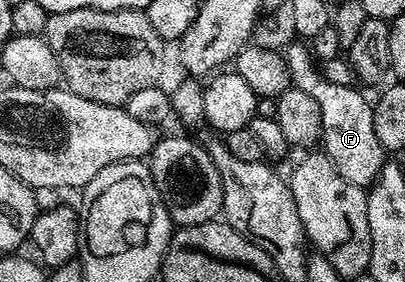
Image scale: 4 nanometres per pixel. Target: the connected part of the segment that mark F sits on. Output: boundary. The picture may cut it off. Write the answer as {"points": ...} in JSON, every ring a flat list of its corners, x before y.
{"points":[[293,41,289,48,284,48,283,54,287,61,289,78,292,86,303,89,303,93,311,93,319,105,319,114,323,117,321,126,320,146,325,155,331,157,335,169,351,185,359,185,366,189,373,186,382,165,387,161,387,151,381,147,379,138,375,135,372,102,360,95,356,86,335,85,325,75,324,70,313,60,313,55,308,51,306,44]]}

